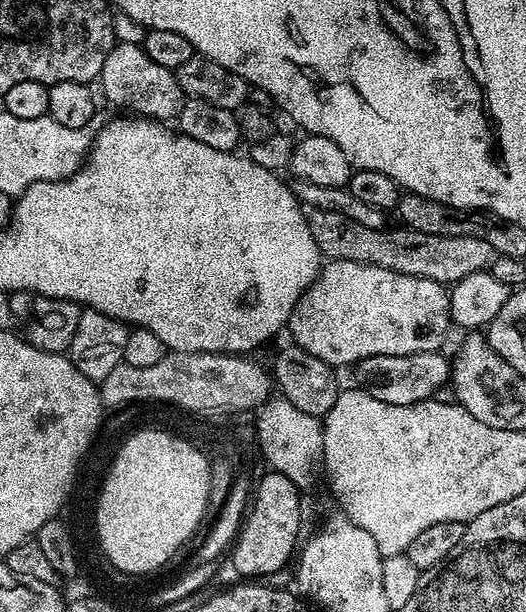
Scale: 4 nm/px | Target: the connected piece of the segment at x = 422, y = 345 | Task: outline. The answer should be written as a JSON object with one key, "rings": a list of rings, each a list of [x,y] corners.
{"rings":[[[336,259],[320,270],[315,282],[307,288],[307,294],[299,299],[291,315],[289,332],[294,346],[321,357],[333,369],[350,368],[365,357],[382,355],[416,355],[426,351],[439,351],[447,327],[451,322],[451,297],[448,288],[425,277],[413,277],[397,273],[393,269],[381,269],[377,265]]]}

